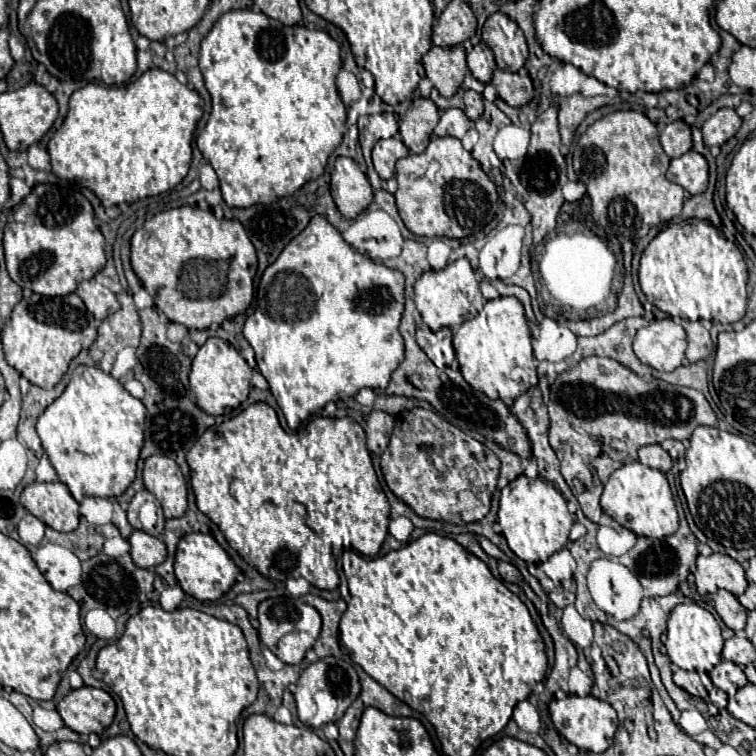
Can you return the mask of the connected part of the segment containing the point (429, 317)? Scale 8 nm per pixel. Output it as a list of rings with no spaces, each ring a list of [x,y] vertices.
[[[456,259],[454,263],[446,265],[442,271],[428,271],[414,283],[414,301],[422,315],[422,321],[432,329],[438,331],[442,327],[456,327],[462,325],[466,319],[478,315],[484,307],[486,299],[480,293],[478,279],[468,259]]]

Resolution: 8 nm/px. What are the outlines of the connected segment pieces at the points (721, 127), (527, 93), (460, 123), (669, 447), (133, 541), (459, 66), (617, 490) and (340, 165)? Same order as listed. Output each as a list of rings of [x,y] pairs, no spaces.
[[[722,107],[704,123],[704,127],[702,127],[704,143],[708,147],[724,145],[728,139],[732,139],[736,135],[740,125],[742,125],[742,119],[736,115],[736,111],[730,107]]]
[[[496,69],[492,77],[492,85],[496,87],[498,97],[502,97],[512,107],[528,105],[534,97],[534,85],[528,75]]]
[[[446,109],[442,111],[442,117],[434,127],[434,133],[440,137],[450,135],[450,137],[462,139],[464,133],[468,131],[468,125],[470,125],[470,119],[464,115],[462,109]]]
[[[668,439],[668,441],[662,441],[660,445],[670,453],[670,457],[672,457],[674,461],[680,459],[680,457],[684,457],[684,445],[682,445],[680,441],[676,441],[676,439]]]
[[[132,531],[130,535],[130,555],[138,567],[156,567],[166,559],[166,545],[158,537],[152,537],[144,531]]]
[[[462,45],[454,47],[432,47],[424,57],[422,65],[426,69],[426,77],[438,89],[442,97],[452,97],[464,81],[468,71],[466,65],[466,49]]]
[[[638,461],[616,469],[604,485],[602,509],[612,515],[622,527],[634,531],[640,537],[666,537],[678,529],[678,511],[670,491],[670,485],[658,469],[650,469]]]
[[[338,157],[332,171],[332,197],[346,219],[358,217],[374,199],[368,177],[350,157]]]

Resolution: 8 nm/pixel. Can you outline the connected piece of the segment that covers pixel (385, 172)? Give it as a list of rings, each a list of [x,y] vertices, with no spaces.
[[[390,137],[390,139],[380,139],[374,149],[372,149],[372,161],[374,169],[382,179],[392,179],[394,177],[394,165],[398,159],[406,157],[410,151],[404,145],[402,139]]]

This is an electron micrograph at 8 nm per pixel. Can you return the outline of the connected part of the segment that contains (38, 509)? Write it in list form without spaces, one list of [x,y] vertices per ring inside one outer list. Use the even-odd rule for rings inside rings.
[[[34,481],[22,491],[22,505],[40,521],[56,531],[74,531],[78,527],[78,503],[68,487],[60,481],[40,483]]]

